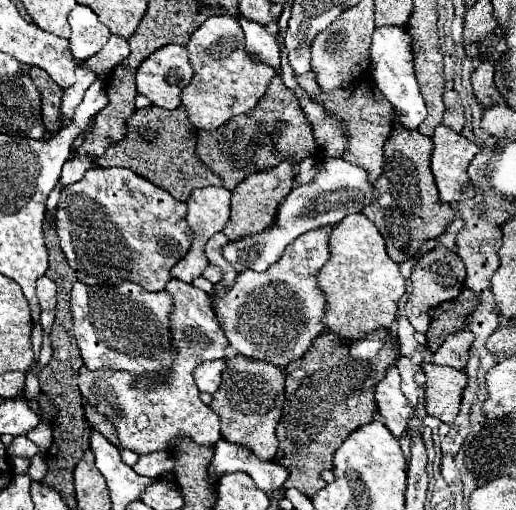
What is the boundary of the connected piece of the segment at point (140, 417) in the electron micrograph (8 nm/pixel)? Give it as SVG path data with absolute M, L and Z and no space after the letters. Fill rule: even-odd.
M170 280L166 286L166 292L172 294L174 298L174 312L170 314L170 328L172 328L172 338L174 338L174 346L176 346L176 360L170 372L170 378L166 382L160 384L152 384L146 382L146 376L142 378L134 378L126 372L114 372L114 370L88 370L86 366L80 368L78 374L78 386L82 388L82 396L104 416L108 416L108 420L116 426L118 430L118 438L122 448L128 448L136 454L150 454L156 450L174 450L174 444L178 440L178 436L188 436L192 438L196 444L216 444L220 440L220 420L218 414L214 414L212 408L208 408L202 400L200 400L200 390L194 384L192 372L198 364L206 362L206 360L218 360L226 356L226 348L228 348L228 340L222 332L222 328L218 326L218 320L210 308L210 296L198 288L194 288L192 284L186 284L182 280Z

